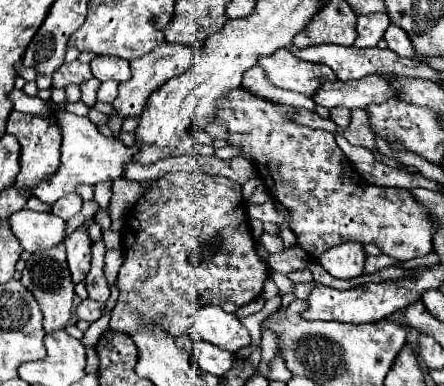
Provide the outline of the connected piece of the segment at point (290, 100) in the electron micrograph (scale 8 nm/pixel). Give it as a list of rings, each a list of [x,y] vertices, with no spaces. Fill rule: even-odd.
[[[257,64],[245,72],[243,88],[251,90],[251,94],[255,94],[255,96],[267,98],[267,100],[277,102],[277,104],[289,104],[289,106],[305,108],[310,111],[314,111],[316,106],[311,98],[305,98],[305,96],[301,96],[301,94],[287,92],[287,90],[281,90],[281,88],[273,86],[273,84],[265,78],[265,72],[263,72]]]

